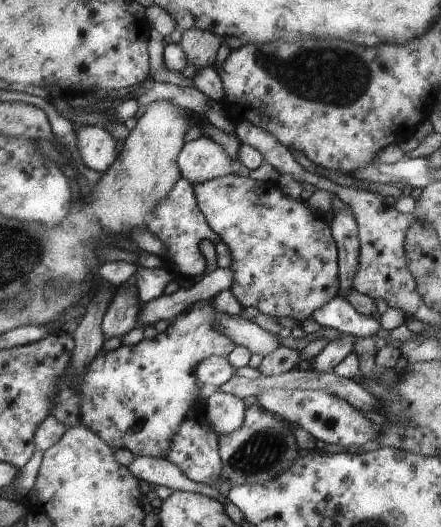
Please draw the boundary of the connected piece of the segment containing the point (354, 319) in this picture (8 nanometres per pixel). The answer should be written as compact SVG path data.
M338 295L314 311L312 318L321 326L334 327L357 338L375 336L381 328L379 320L375 320L372 315L361 315L345 298Z

